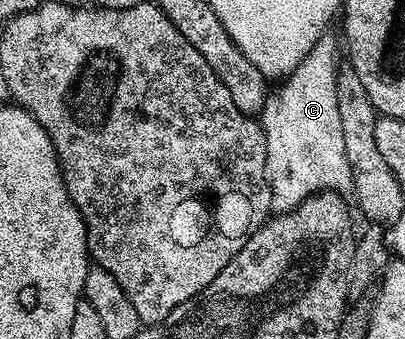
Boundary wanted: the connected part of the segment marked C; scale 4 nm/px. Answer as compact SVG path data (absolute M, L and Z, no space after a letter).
M322 37L306 53L303 61L271 92L260 110L258 122L266 137L266 169L272 190L272 211L293 211L304 199L320 191L348 193L352 190L352 170L346 161L346 145L342 142L342 121L338 117L338 89L336 88L336 43Z

